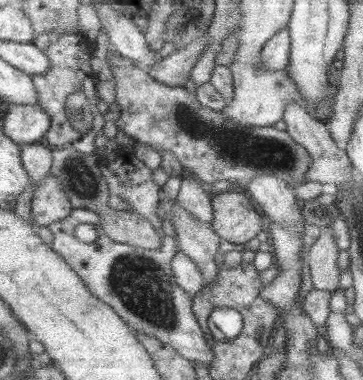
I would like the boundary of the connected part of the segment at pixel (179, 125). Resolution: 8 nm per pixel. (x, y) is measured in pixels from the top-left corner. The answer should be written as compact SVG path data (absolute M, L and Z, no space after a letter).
M112 45L108 47L107 63L113 78L118 80L117 101L121 107L121 116L116 122L119 130L127 134L127 140L139 142L168 150L179 160L183 172L187 177L194 176L196 181L209 185L218 181L228 181L232 188L248 188L259 176L264 174L275 175L286 183L297 181L305 183L305 177L311 170L313 159L311 153L285 130L275 127L256 127L230 119L224 112L204 106L199 101L197 93L188 92L183 86L165 85L152 78L152 75L143 68L133 66L128 59L122 56Z

